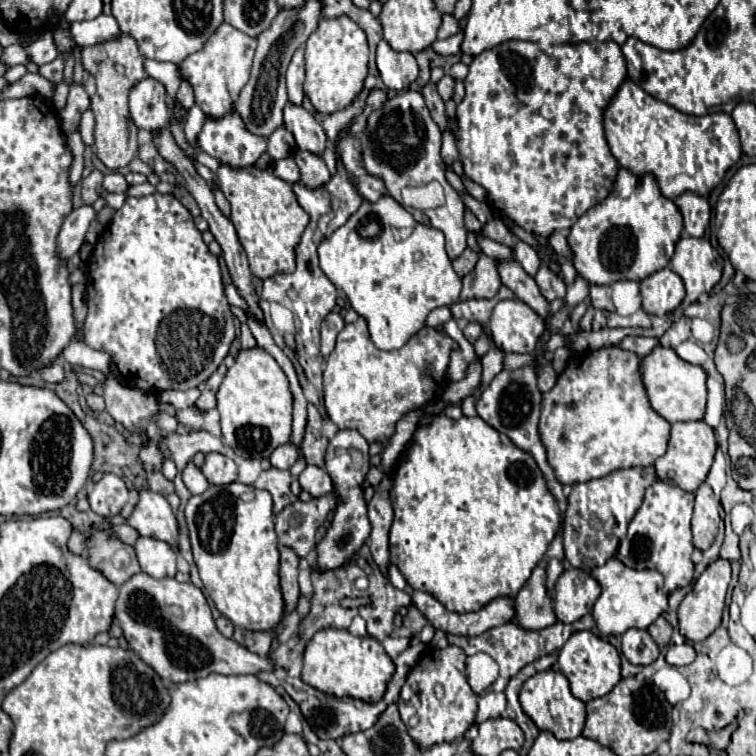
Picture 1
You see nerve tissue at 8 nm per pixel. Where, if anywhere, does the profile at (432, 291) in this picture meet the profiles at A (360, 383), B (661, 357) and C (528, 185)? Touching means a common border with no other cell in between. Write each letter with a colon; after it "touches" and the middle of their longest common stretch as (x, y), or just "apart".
A: touches (380, 348)
B: apart
C: apart

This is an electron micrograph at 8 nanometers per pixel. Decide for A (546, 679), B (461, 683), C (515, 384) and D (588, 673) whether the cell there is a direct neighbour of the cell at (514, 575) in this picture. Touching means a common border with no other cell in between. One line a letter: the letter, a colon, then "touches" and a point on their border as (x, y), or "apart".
A: apart
B: apart
C: touches (529, 454)
D: apart

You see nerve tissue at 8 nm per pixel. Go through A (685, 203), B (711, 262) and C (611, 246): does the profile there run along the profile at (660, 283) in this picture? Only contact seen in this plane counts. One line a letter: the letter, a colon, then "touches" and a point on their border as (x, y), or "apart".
A: apart
B: touches (681, 279)
C: touches (654, 272)

